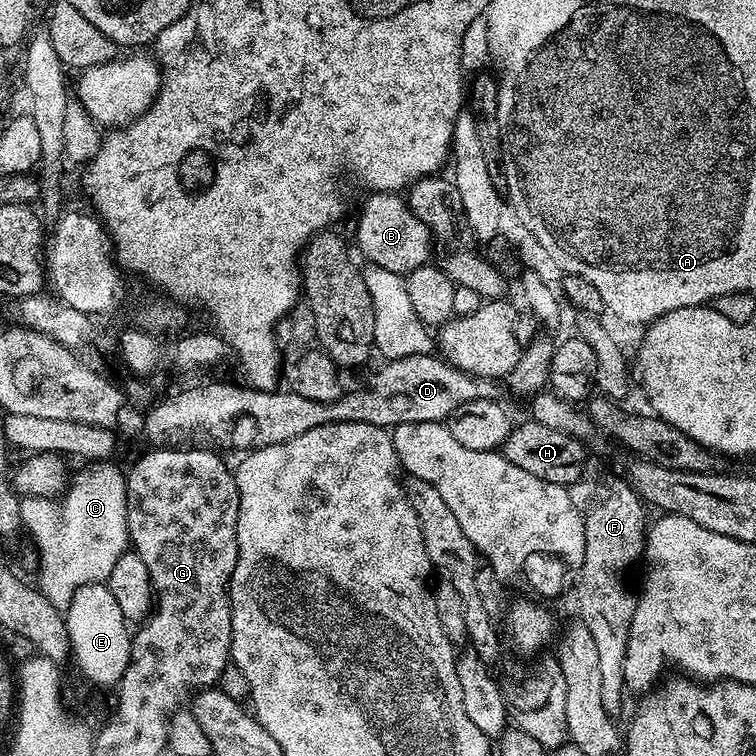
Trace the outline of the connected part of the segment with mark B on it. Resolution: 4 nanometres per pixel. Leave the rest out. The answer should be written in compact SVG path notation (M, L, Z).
M372 192L356 216L356 244L369 265L407 274L429 263L434 256L432 232L408 208L403 195Z

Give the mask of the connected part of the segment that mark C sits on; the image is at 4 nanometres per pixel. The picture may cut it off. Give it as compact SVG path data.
M96 462L91 466L84 466L80 473L73 475L70 480L70 487L63 493L62 499L59 501L60 508L56 505L55 499L47 496L26 496L20 501L20 522L23 531L29 532L32 535L31 543L34 545L38 553L38 587L42 595L52 603L55 608L67 610L70 602L74 598L74 594L82 586L87 584L103 584L110 578L110 570L114 566L114 562L118 562L118 558L122 553L129 551L130 541L128 539L128 523L126 522L126 476L123 471L119 472L118 469L112 465L112 462Z

